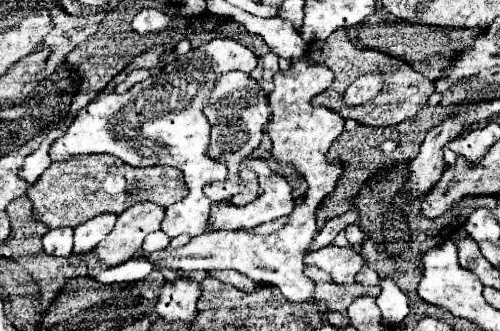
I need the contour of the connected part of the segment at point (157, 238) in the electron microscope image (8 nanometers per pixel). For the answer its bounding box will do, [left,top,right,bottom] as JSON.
[143,230,170,252]

